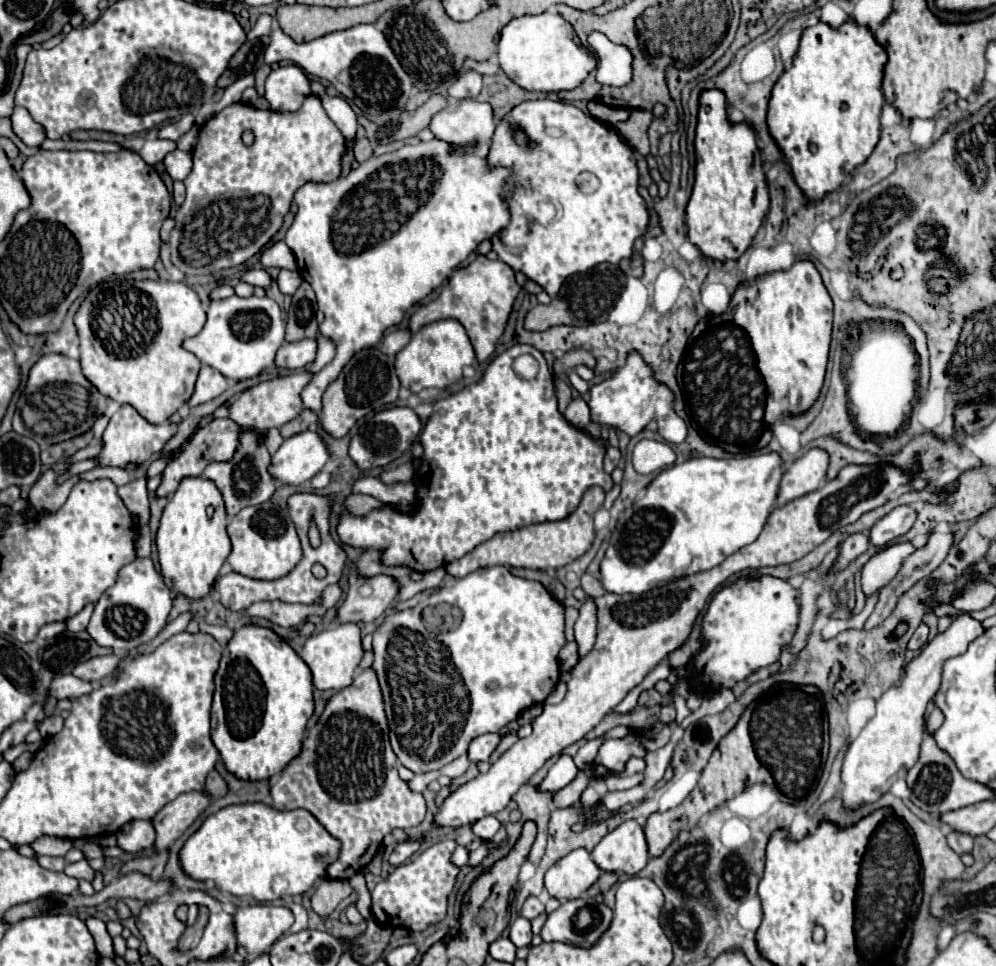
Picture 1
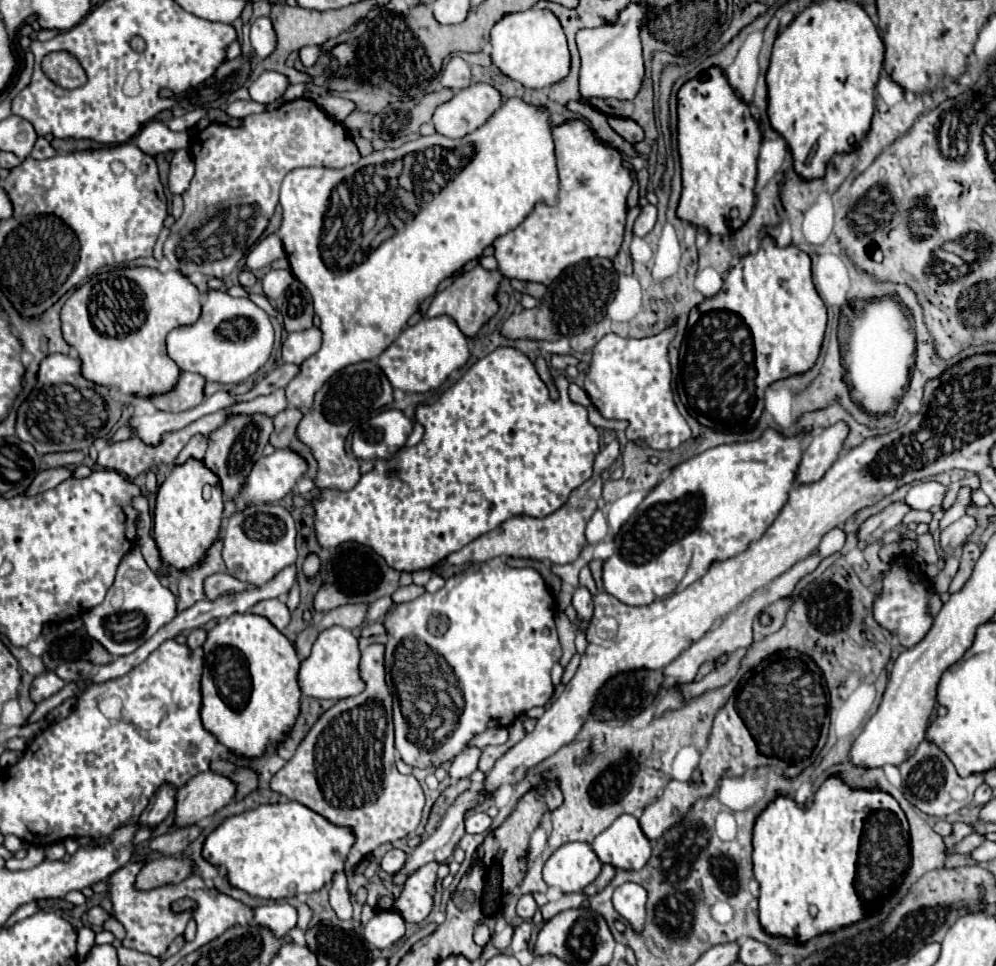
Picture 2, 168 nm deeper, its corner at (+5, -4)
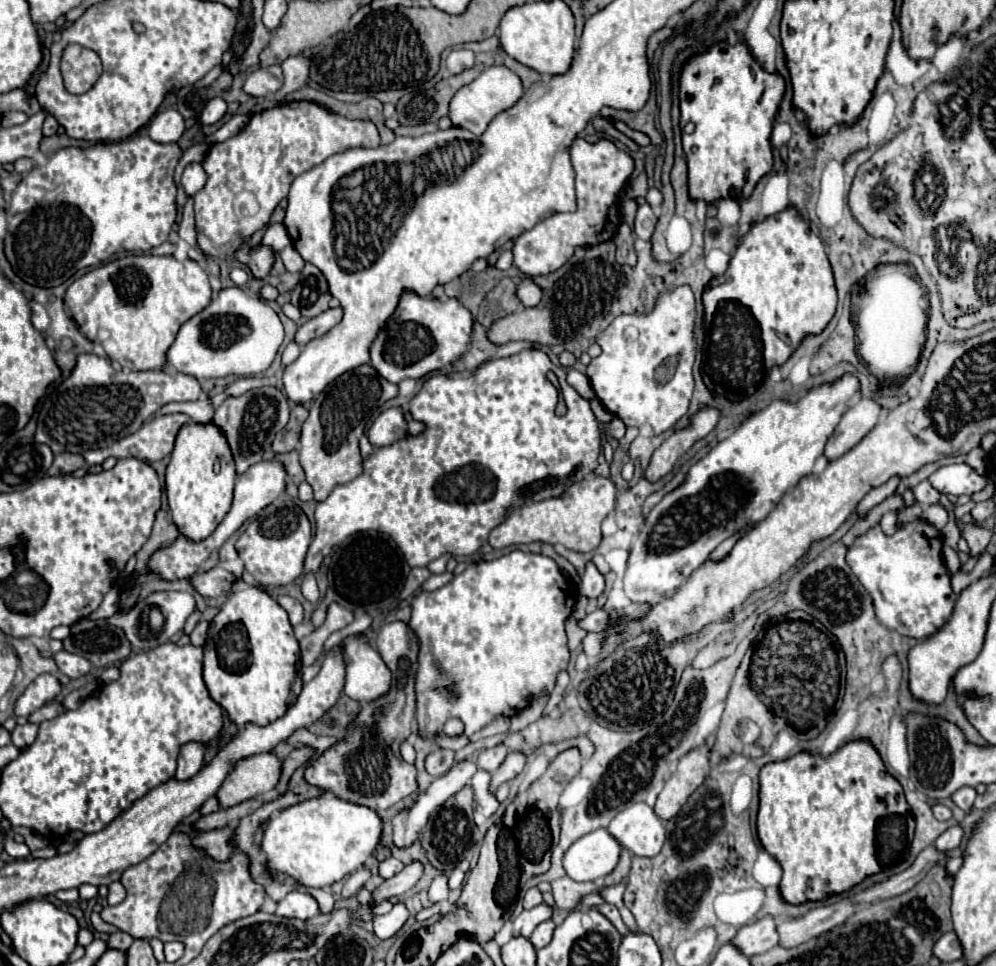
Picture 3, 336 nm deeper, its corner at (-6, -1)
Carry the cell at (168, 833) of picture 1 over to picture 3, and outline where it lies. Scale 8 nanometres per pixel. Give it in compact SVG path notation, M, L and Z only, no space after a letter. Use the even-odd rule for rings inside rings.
M256 754L254 758L244 758L234 766L234 770L224 780L218 790L218 800L222 808L236 806L244 800L254 798L260 792L270 792L276 788L282 772L282 760L274 754Z

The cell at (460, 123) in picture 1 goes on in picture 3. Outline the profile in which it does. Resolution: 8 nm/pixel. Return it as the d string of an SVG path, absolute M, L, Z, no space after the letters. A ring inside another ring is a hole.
M488 66L474 82L466 84L452 98L450 120L454 126L466 128L474 134L482 134L486 130L486 126L492 122L492 118L496 114L500 114L502 110L508 110L510 106L514 106L518 102L518 98L522 98L522 94L524 94L522 82L512 70L508 70L506 66Z

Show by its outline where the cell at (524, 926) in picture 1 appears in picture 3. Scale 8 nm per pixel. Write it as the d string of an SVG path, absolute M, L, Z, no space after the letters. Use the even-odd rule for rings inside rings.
M546 920L546 922L542 922L542 924L532 932L530 942L534 944L534 948L536 948L536 950L538 950L538 948L544 948L544 946L552 940L554 928L556 928L556 924L554 924L552 920Z

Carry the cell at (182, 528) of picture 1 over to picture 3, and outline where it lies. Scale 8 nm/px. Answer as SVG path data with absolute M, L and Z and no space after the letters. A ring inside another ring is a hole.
M190 422L182 426L182 430L178 430L174 450L166 466L166 494L172 520L186 538L198 542L216 530L216 526L230 510L234 480L236 470L234 458L230 454L230 444L226 442L226 434L222 434L218 426L214 426L212 422ZM214 464L220 464L218 472L214 470Z

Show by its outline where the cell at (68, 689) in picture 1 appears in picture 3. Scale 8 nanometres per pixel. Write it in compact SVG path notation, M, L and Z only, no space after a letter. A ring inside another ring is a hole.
M40 674L16 700L14 716L30 716L60 694L60 682L52 674Z

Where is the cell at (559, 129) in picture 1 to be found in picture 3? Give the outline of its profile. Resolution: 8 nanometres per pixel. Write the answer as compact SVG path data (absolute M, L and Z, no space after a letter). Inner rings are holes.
M576 138L570 146L570 158L576 172L576 210L568 214L554 214L542 222L538 222L534 228L520 234L520 238L514 242L514 264L522 270L526 276L540 276L550 274L564 266L576 246L594 246L604 240L614 238L620 218L618 218L618 194L626 186L634 162L624 152L618 150L610 140L600 140L596 144L590 144L582 138Z

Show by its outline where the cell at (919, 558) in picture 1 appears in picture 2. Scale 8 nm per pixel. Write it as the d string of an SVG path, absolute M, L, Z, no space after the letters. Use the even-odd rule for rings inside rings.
M961 517L959 521L951 523L947 529L941 531L941 539L939 539L939 545L943 549L943 553L953 553L953 549L961 547L963 541L967 541L967 537L973 533L975 529L975 519L973 517Z

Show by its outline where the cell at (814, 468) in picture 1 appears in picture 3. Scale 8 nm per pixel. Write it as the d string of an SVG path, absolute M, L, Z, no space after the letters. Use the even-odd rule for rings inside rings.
M858 398L842 416L840 424L836 426L830 442L826 444L824 456L828 460L836 460L854 448L882 418L882 406L874 398Z

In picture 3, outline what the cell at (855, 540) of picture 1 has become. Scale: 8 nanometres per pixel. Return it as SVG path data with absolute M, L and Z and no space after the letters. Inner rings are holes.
M928 480L920 482L918 486L914 486L914 498L922 504L922 506L932 506L940 500L942 494L938 494L938 490L934 490L934 486L930 486Z

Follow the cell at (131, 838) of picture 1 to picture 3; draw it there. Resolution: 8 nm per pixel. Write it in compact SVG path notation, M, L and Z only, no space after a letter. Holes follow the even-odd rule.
M186 742L186 746L182 746L180 756L178 756L176 778L178 780L192 778L202 768L204 754L206 754L206 744L202 744L202 742Z

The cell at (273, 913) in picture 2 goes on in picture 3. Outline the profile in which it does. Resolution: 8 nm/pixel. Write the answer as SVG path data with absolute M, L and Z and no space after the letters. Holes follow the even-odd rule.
M292 890L288 892L276 908L276 916L286 916L286 918L300 918L300 920L308 920L320 914L318 902L308 894L308 892L298 892Z

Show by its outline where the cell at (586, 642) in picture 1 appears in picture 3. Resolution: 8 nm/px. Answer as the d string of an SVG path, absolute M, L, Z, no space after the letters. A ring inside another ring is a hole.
M590 560L586 564L586 570L584 570L584 576L582 576L582 584L580 584L580 592L586 596L586 598L598 598L604 590L604 576L598 572L598 568L594 566L594 562Z

